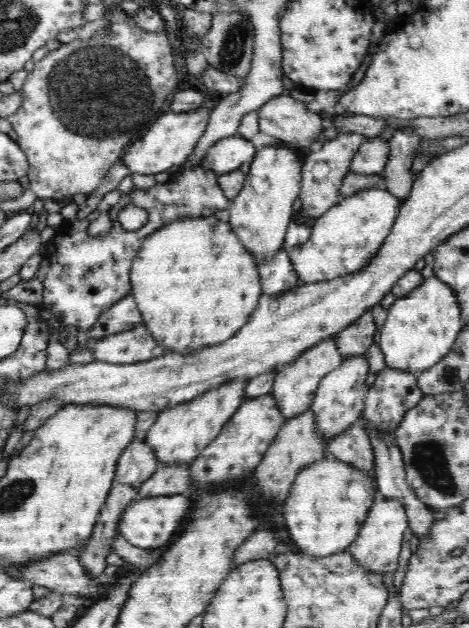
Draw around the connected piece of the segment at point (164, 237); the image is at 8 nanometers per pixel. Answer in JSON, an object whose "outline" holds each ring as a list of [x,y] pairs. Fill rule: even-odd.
{"outline":[[[214,214],[207,215],[206,217],[200,218],[182,218],[180,220],[174,220],[166,226],[162,226],[160,230],[156,230],[147,236],[139,248],[135,259],[133,260],[129,277],[131,280],[132,290],[131,293],[136,299],[138,310],[141,312],[143,323],[154,337],[154,340],[157,340],[158,344],[161,344],[165,348],[165,352],[198,352],[206,346],[214,346],[214,344],[220,344],[228,340],[231,336],[234,336],[236,332],[250,318],[250,312],[254,312],[256,306],[263,292],[261,289],[261,282],[259,277],[259,270],[257,267],[257,262],[254,260],[254,257],[244,248],[244,245],[241,243],[241,240],[234,234],[232,227],[230,226],[229,221],[224,222],[214,217]]]}

